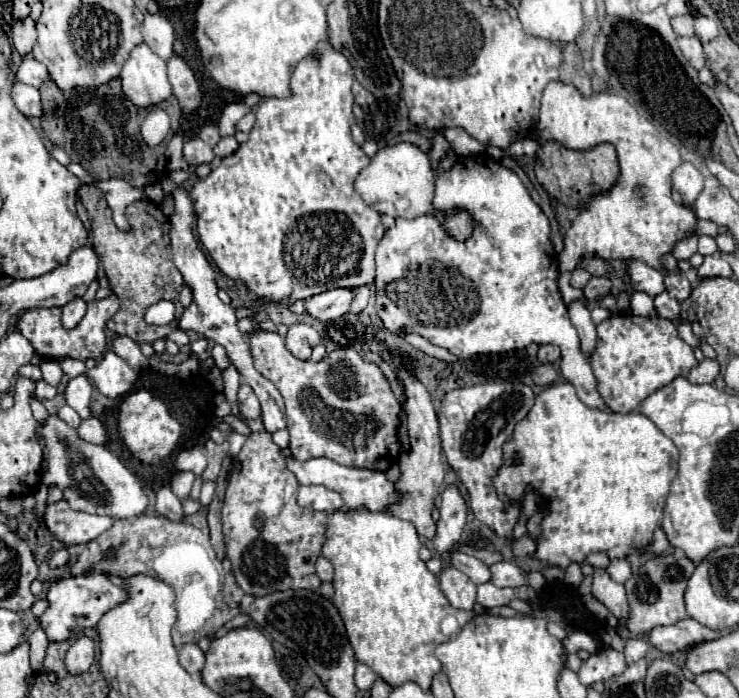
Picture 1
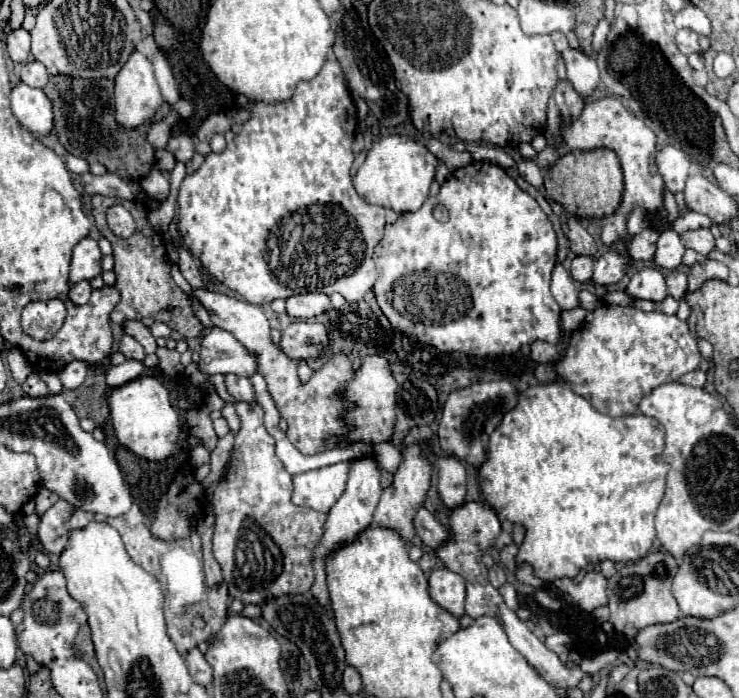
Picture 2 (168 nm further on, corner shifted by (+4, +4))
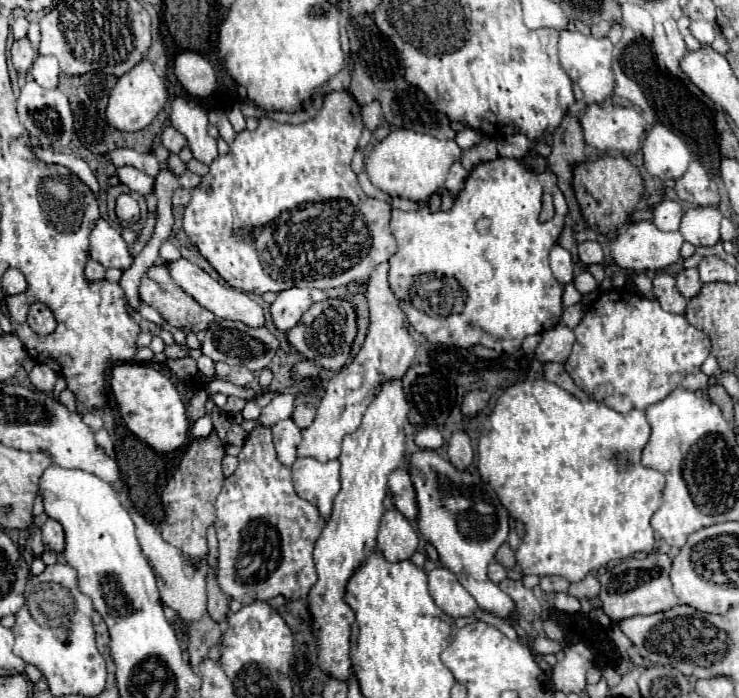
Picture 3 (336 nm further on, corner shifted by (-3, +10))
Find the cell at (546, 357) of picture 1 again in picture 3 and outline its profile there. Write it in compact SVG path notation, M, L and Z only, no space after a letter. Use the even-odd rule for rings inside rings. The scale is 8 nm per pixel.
M556 325L554 329L542 333L542 341L536 349L536 359L542 363L548 361L564 363L570 355L572 345L574 345L574 331L566 325Z

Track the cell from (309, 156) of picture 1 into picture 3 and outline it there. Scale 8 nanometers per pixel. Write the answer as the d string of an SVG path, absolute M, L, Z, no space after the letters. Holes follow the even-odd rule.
M332 91L326 95L326 101L322 105L322 109L318 111L316 117L308 119L306 123L300 125L286 125L286 123L276 123L268 117L260 119L260 125L256 131L242 131L238 133L236 141L230 145L230 153L222 155L218 159L214 159L214 163L210 165L210 171L204 175L202 183L192 189L192 199L186 205L184 211L184 231L188 235L188 239L198 247L200 255L218 271L218 275L234 289L242 289L244 293L252 293L252 295L262 295L266 291L272 293L280 293L282 289L290 289L290 287L316 287L316 289L334 289L340 285L350 285L354 281L364 281L366 277L370 277L370 269L374 269L374 265L390 259L396 253L396 239L390 233L388 221L390 221L390 205L378 199L370 199L358 185L356 175L350 169L350 161L354 157L358 139L362 135L362 119L360 119L360 105L354 101L354 97L348 91Z

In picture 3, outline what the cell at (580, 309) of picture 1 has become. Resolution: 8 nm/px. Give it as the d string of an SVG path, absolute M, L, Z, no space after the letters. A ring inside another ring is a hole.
M554 243L554 247L550 249L550 267L552 267L554 277L556 277L562 285L566 285L566 283L570 283L570 281L574 279L572 257L570 257L570 253L568 253L564 247L560 247L558 243Z

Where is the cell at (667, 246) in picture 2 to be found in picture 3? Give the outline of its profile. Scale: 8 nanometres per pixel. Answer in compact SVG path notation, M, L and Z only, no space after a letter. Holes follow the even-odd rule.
M634 221L618 233L612 245L612 259L618 267L626 271L658 271L680 259L682 243L684 243L684 237L678 231L664 233L652 221Z

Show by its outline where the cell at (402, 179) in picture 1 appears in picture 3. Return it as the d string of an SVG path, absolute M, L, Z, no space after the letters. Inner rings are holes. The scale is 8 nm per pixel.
M396 129L378 145L374 145L374 149L366 159L366 173L378 189L386 191L392 197L426 201L444 185L452 163L460 161L460 157L462 149L452 139L440 141L432 135L414 133L408 129Z

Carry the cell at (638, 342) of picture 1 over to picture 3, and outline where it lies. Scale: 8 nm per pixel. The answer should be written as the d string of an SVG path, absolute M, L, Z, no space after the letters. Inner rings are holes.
M618 289L602 293L586 309L582 321L574 327L574 335L576 343L564 363L568 375L584 393L618 413L628 413L632 409L644 411L648 405L662 401L668 393L680 387L688 373L696 373L710 355L710 339L700 329L692 327L684 315L664 311L656 299L646 299Z

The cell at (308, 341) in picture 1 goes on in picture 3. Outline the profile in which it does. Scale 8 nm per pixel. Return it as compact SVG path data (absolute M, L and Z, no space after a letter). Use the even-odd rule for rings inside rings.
M330 297L326 301L314 303L300 319L296 327L292 327L286 337L288 343L306 359L318 363L328 371L338 371L348 363L350 347L354 343L358 325L356 325L356 307L348 299Z

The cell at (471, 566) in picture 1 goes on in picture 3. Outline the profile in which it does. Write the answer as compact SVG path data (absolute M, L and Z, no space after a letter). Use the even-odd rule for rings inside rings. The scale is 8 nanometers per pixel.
M404 467L392 471L388 475L388 491L392 495L392 503L394 507L410 521L414 521L416 517L416 497L414 497L414 487L412 487L412 481L410 481L410 475Z

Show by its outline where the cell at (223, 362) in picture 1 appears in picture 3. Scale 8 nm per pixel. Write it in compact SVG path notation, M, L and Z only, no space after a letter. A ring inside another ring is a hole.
M258 427L248 433L248 439L238 455L238 469L224 479L224 487L216 497L216 533L218 533L218 571L216 579L220 589L230 597L240 601L242 605L252 603L256 599L270 601L276 595L284 595L288 601L304 601L308 597L310 587L316 581L314 567L314 543L324 529L324 519L318 509L310 505L306 499L298 497L292 485L290 469L284 467L274 453L272 433L268 427Z

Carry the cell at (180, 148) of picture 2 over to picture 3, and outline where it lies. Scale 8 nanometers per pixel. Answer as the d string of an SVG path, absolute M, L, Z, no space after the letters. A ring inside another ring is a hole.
M166 125L166 127L162 129L160 141L162 141L162 145L164 145L168 151L172 151L172 153L180 153L180 149L188 145L186 137L182 137L182 133L178 133L172 125Z

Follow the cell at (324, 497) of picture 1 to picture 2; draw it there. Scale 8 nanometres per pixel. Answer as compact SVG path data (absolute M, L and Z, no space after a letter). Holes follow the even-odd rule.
M351 461L305 471L293 477L293 503L327 513L343 495L351 471Z

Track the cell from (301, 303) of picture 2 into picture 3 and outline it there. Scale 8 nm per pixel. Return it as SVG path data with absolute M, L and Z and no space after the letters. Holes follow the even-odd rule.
M290 287L286 291L280 291L270 305L270 315L274 321L274 327L278 331L290 331L302 317L304 311L308 311L312 305L310 291L300 287Z

